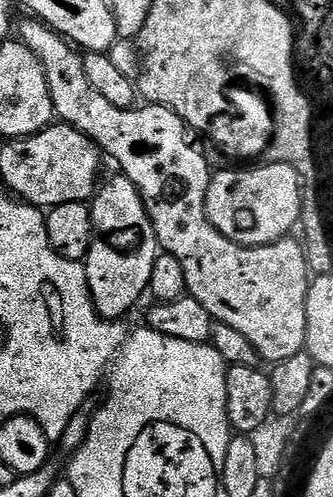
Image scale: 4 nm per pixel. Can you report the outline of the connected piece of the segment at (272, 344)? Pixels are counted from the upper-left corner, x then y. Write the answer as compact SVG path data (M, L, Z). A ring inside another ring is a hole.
M33 16L27 19L27 22L17 23L16 34L38 57L44 68L55 115L65 125L75 126L81 134L92 139L103 155L110 157L111 154L122 169L119 171L128 180L132 180L132 184L136 184L154 225L159 247L165 253L176 256L176 260L180 260L180 268L184 268L189 297L204 304L215 323L231 326L236 328L236 332L248 336L248 340L252 340L252 344L260 352L263 363L287 361L302 352L306 345L308 328L306 297L312 281L312 271L306 262L305 245L299 239L298 243L294 236L287 236L267 246L241 246L239 242L225 238L210 223L210 217L206 214L206 193L210 187L212 169L206 163L205 156L190 143L191 135L186 121L176 112L153 104L142 104L142 107L139 105L128 110L116 108L109 100L104 100L104 96L100 96L96 88L92 88L92 80L88 80L86 75L83 55L46 23L39 22Z

